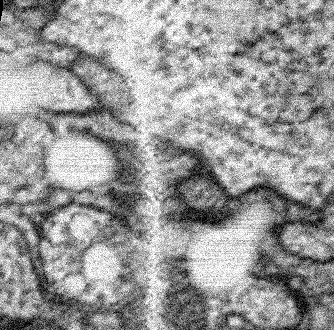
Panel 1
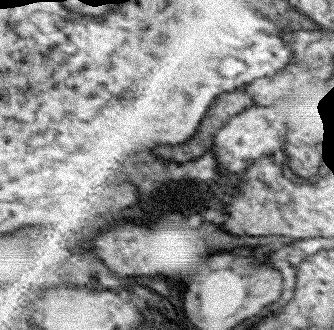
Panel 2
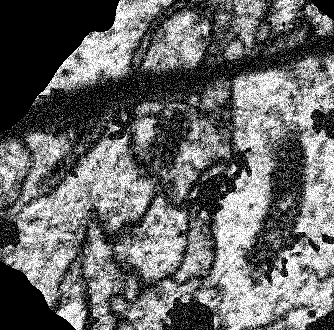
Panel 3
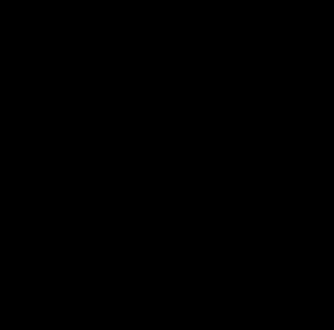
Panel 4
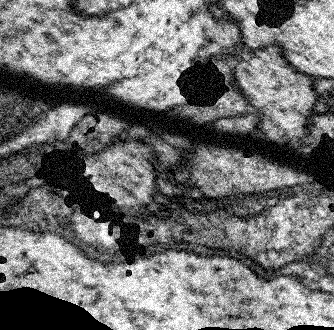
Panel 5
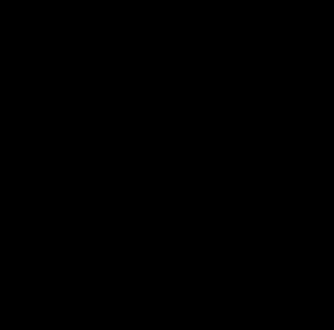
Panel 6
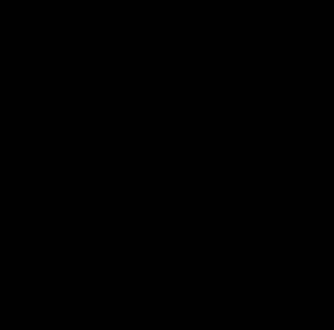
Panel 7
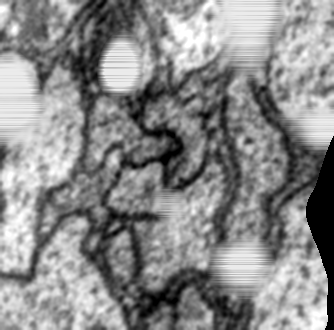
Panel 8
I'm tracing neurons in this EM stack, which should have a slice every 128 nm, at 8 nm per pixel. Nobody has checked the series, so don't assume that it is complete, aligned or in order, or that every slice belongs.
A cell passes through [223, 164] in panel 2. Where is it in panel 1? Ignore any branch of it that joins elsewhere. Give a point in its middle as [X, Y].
[58, 92]

